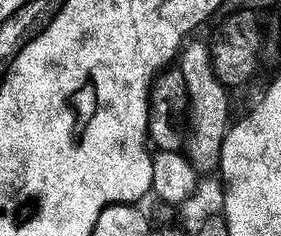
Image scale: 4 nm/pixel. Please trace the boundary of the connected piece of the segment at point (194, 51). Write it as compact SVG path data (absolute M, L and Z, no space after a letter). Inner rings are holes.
M195 40L185 43L178 56L178 67L182 72L188 95L186 120L188 124L192 123L192 133L189 131L186 136L186 155L197 173L215 173L220 167L220 151L224 145L224 136L230 127L230 119L228 120L230 92L214 74L211 47L205 41L203 44L202 41Z

